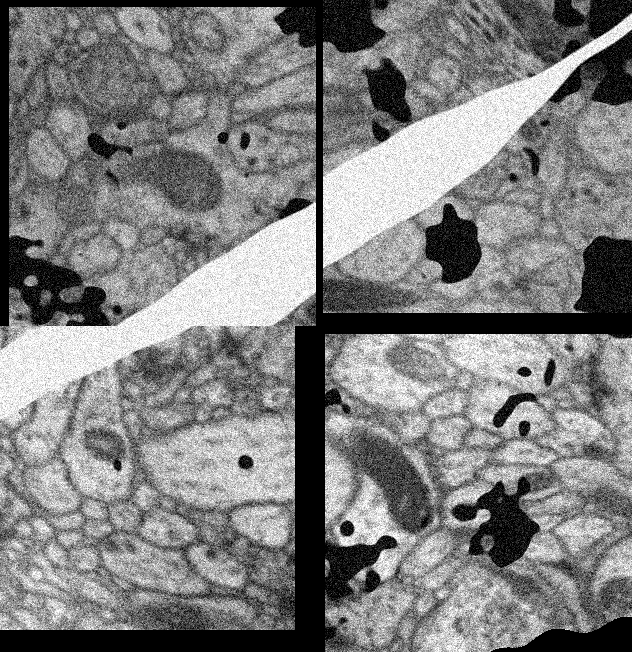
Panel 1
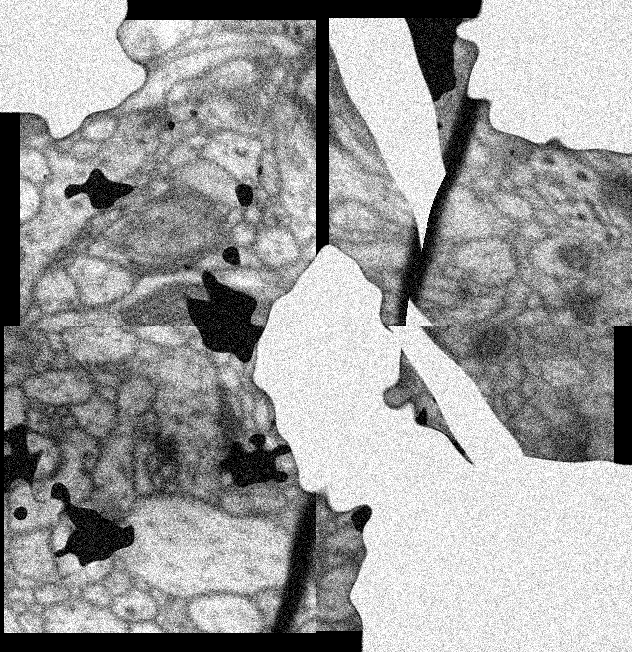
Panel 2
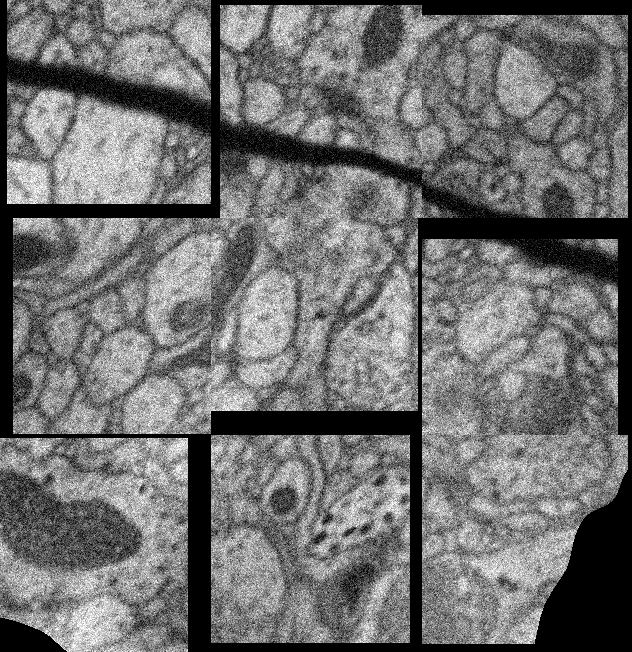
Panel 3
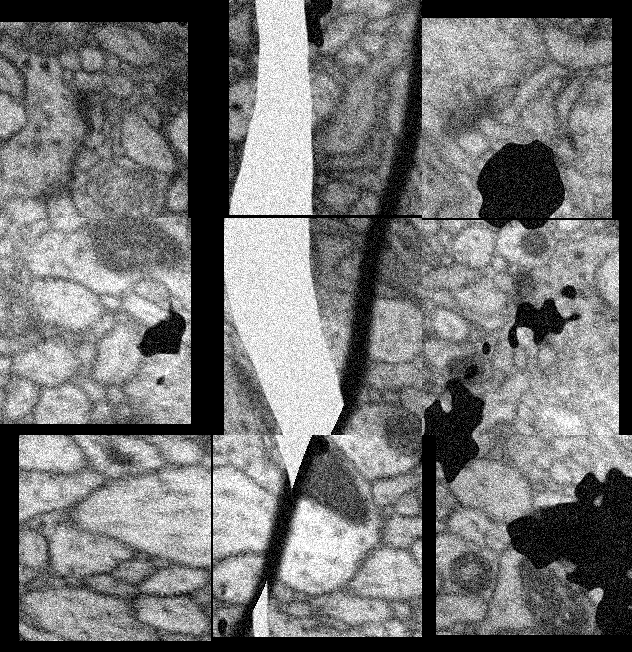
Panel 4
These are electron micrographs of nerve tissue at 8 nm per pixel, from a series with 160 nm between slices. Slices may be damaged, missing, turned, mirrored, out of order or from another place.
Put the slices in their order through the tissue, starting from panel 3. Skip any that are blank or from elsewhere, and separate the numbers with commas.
3, 1, 2, 4

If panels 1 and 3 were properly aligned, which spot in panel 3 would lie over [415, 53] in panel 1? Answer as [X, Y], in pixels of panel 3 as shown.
[354, 393]

